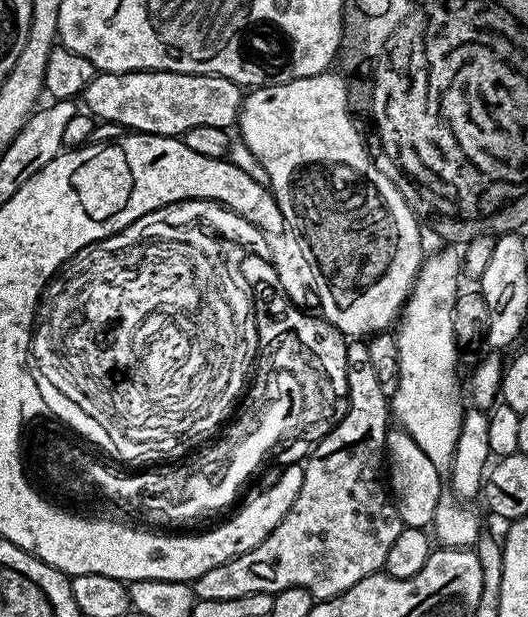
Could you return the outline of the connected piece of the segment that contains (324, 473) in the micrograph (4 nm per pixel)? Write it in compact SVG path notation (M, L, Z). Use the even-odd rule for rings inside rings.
M364 340L349 341L347 375L349 409L345 418L338 425L332 426L314 444L317 446L314 447L313 454L311 449L304 458L303 487L299 487L299 496L295 498L295 503L291 503L291 511L283 515L283 519L273 528L271 535L267 535L267 539L259 543L259 547L251 547L251 551L227 563L219 563L219 567L211 567L211 571L203 571L203 575L196 577L191 583L196 600L240 599L243 595L278 593L287 587L303 587L315 599L328 599L338 597L343 591L355 587L359 579L367 579L367 575L384 570L387 555L403 526L383 476L385 437L391 428L391 405L387 400L386 390L375 375L371 351Z

